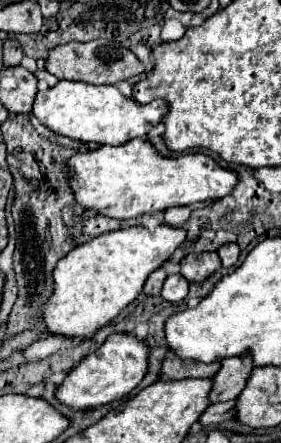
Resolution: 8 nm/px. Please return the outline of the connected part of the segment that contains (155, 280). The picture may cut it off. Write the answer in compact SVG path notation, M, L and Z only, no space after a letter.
M163 268L155 270L155 274L151 274L151 276L147 278L147 284L145 284L143 292L145 292L147 296L159 296L159 294L161 294L161 288L163 288L165 278L167 278L167 274L165 274L165 270L163 270Z

